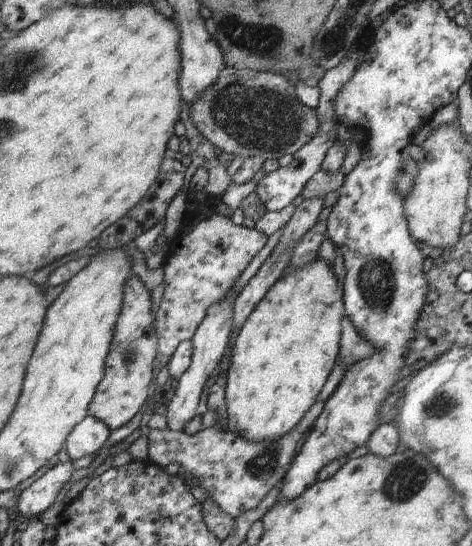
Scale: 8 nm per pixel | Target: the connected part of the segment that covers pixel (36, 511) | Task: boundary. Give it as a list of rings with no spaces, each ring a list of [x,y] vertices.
[[[73,461],[58,463],[21,492],[18,498],[19,515],[25,518],[40,516],[52,506],[59,492],[71,480]]]

